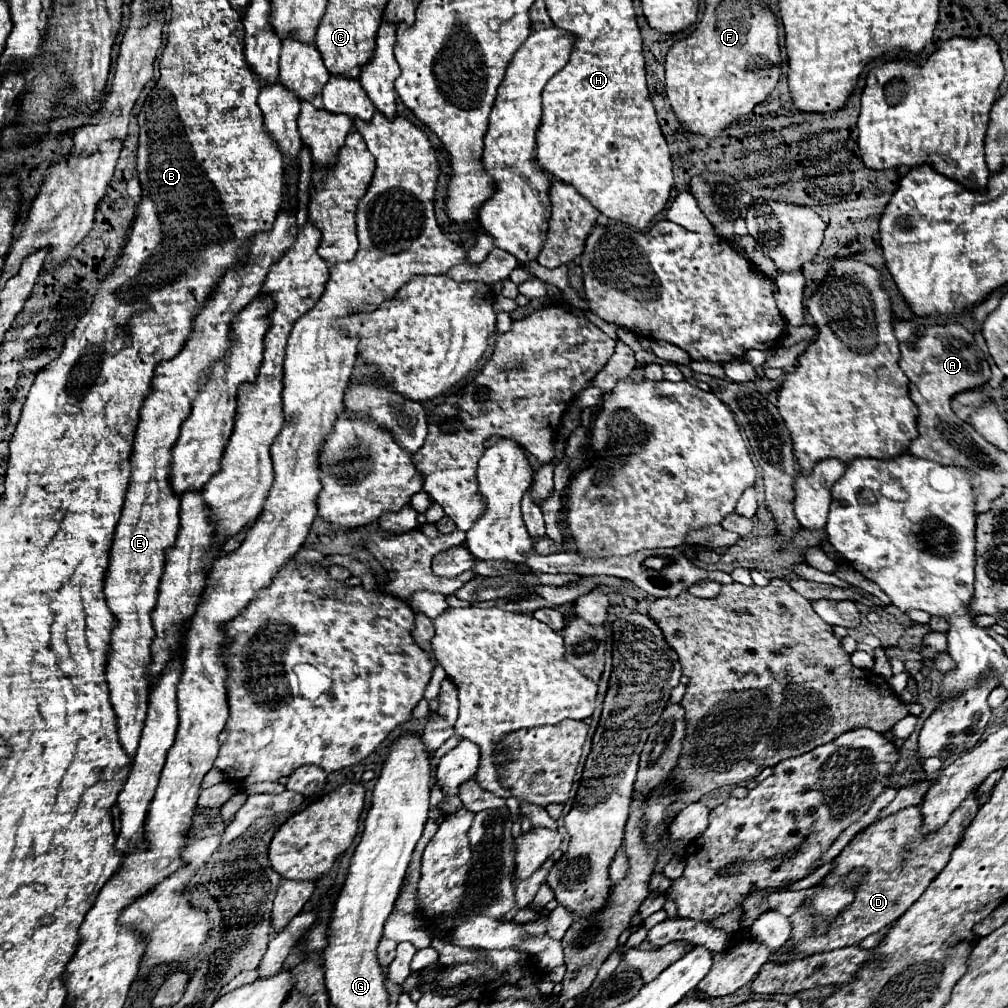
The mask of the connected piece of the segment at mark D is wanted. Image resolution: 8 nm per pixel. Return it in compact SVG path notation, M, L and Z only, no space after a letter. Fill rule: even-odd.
M972 793L962 803L962 807L958 807L952 813L952 819L938 833L928 835L926 839L920 835L920 831L922 831L920 807L900 809L898 813L864 829L860 835L856 835L844 847L840 857L836 857L834 871L822 881L822 887L834 887L836 883L842 883L850 871L864 867L868 873L862 877L862 883L858 885L854 903L836 917L830 931L822 937L812 935L812 915L808 913L808 909L800 907L800 911L796 911L790 917L792 939L784 947L796 943L798 953L816 955L816 953L824 953L824 951L832 951L832 949L840 949L840 947L858 945L870 933L876 933L882 927L896 921L926 891L928 883L932 883L932 879L948 865L950 853L952 853L960 833L974 819L976 811L978 811L978 803L976 803L976 795ZM904 847L908 847L910 851L904 851Z

